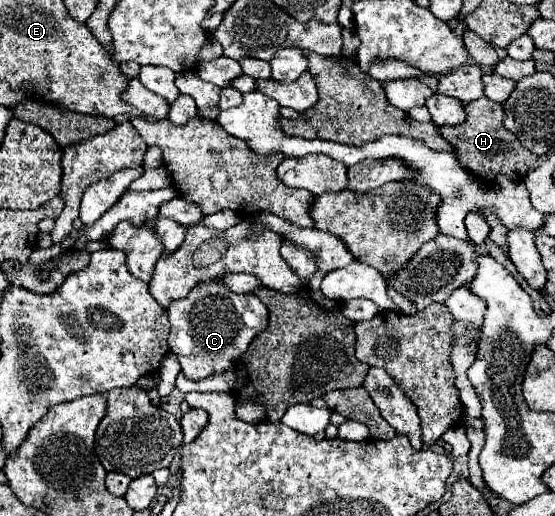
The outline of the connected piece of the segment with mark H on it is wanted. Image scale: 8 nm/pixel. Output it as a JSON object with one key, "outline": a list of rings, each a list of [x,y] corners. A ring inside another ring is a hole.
{"outline":[[[481,97],[465,105],[465,115],[467,117],[461,125],[439,127],[439,133],[449,143],[453,143],[459,155],[459,163],[485,181],[493,181],[497,175],[507,175],[513,181],[523,181],[523,177],[537,165],[537,157],[531,151],[525,151],[525,147],[517,143],[517,137],[511,131],[503,129],[503,107],[489,101],[487,97]]]}

